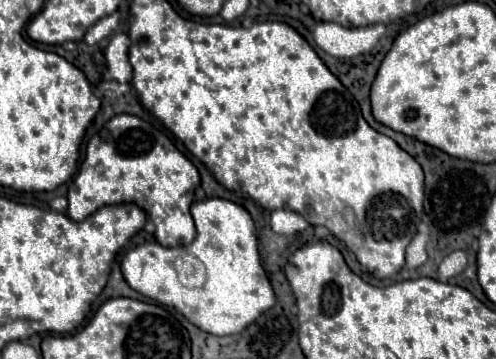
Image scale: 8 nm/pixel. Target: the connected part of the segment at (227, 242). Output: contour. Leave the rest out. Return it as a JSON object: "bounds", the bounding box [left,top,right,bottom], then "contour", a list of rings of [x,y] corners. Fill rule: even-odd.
{"bounds":[121,197,275,335],"contour":[[[219,197],[195,201],[191,205],[191,215],[197,229],[197,237],[191,245],[177,249],[161,247],[157,243],[137,245],[123,257],[121,273],[131,289],[157,301],[159,305],[175,309],[201,331],[211,335],[241,333],[261,313],[275,305],[271,283],[261,267],[261,259],[257,253],[255,225],[241,205]],[[185,253],[203,261],[207,269],[207,279],[203,287],[191,289],[179,283],[173,263]]]}

